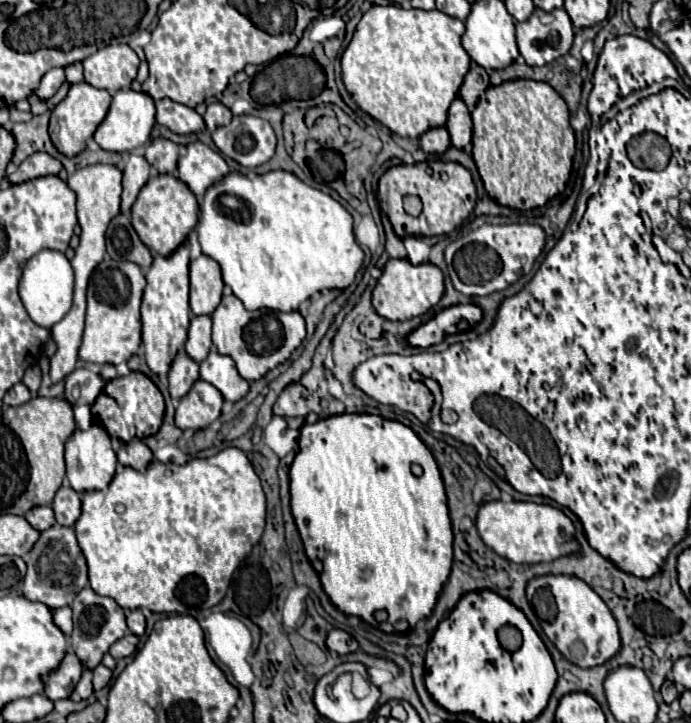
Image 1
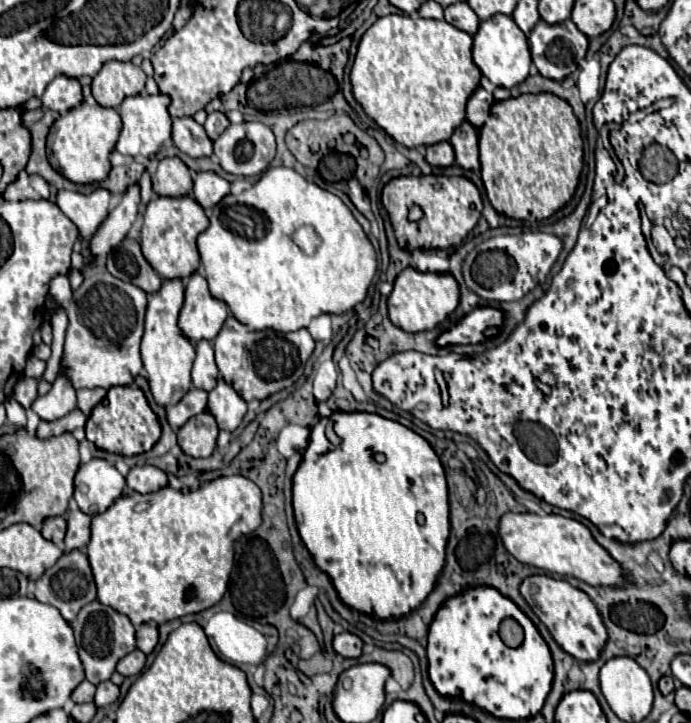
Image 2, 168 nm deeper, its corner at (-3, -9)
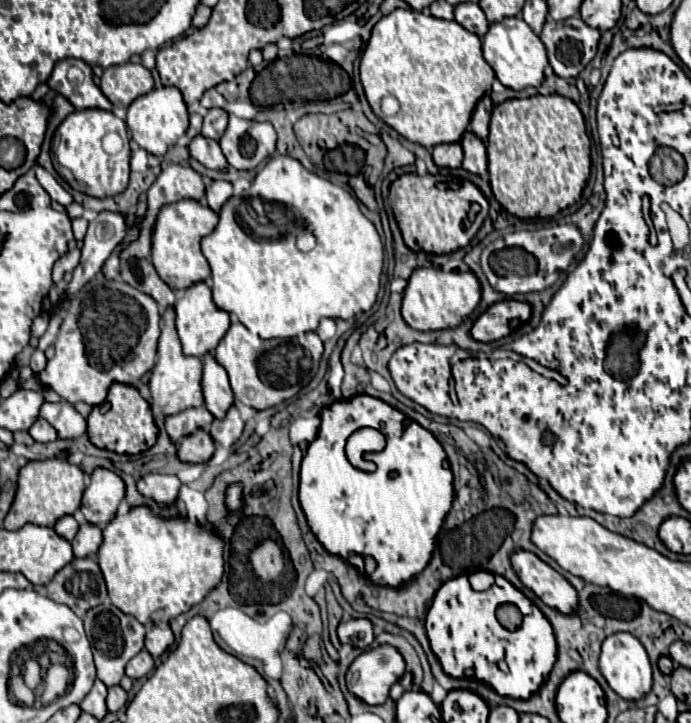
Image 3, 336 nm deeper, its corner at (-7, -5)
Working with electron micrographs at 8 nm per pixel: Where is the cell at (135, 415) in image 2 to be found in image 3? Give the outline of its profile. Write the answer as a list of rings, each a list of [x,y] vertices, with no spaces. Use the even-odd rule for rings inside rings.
[[[115,383],[107,395],[109,409],[103,413],[103,405],[95,405],[87,417],[87,435],[95,447],[121,453],[121,455],[137,455],[153,447],[157,439],[157,425],[151,415],[149,403],[139,395],[139,391],[131,385]]]

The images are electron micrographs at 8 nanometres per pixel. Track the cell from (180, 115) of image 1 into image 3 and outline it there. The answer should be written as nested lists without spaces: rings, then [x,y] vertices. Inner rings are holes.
[[[197,135],[191,143],[189,143],[189,151],[191,157],[197,159],[201,165],[205,165],[207,169],[215,169],[215,171],[227,171],[227,159],[221,153],[221,147],[217,141],[207,139],[203,135]]]

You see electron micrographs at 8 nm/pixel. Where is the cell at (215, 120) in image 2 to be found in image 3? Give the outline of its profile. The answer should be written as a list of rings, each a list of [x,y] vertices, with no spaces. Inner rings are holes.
[[[209,109],[209,113],[203,119],[201,135],[219,141],[225,129],[227,129],[227,113],[223,109]]]

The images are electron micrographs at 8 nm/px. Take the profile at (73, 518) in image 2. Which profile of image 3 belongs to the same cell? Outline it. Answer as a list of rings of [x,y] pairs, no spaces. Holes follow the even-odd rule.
[[[83,523],[79,527],[79,533],[75,535],[75,539],[71,541],[75,557],[95,557],[97,551],[99,551],[101,541],[103,541],[101,529],[97,525]]]

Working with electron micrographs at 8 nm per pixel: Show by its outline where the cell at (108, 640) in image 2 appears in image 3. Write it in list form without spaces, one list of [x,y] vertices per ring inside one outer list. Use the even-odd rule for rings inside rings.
[[[97,605],[87,611],[85,615],[85,629],[93,647],[95,665],[97,665],[97,677],[107,685],[119,685],[121,677],[125,675],[125,665],[131,657],[135,657],[143,649],[145,641],[145,627],[131,615],[121,613],[115,605]]]

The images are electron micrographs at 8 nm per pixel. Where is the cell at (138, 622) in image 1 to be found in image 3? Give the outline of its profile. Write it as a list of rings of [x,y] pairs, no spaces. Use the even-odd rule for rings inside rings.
[[[153,625],[145,637],[145,649],[153,657],[159,657],[173,645],[173,641],[175,641],[175,637],[173,637],[173,631],[169,625]]]

